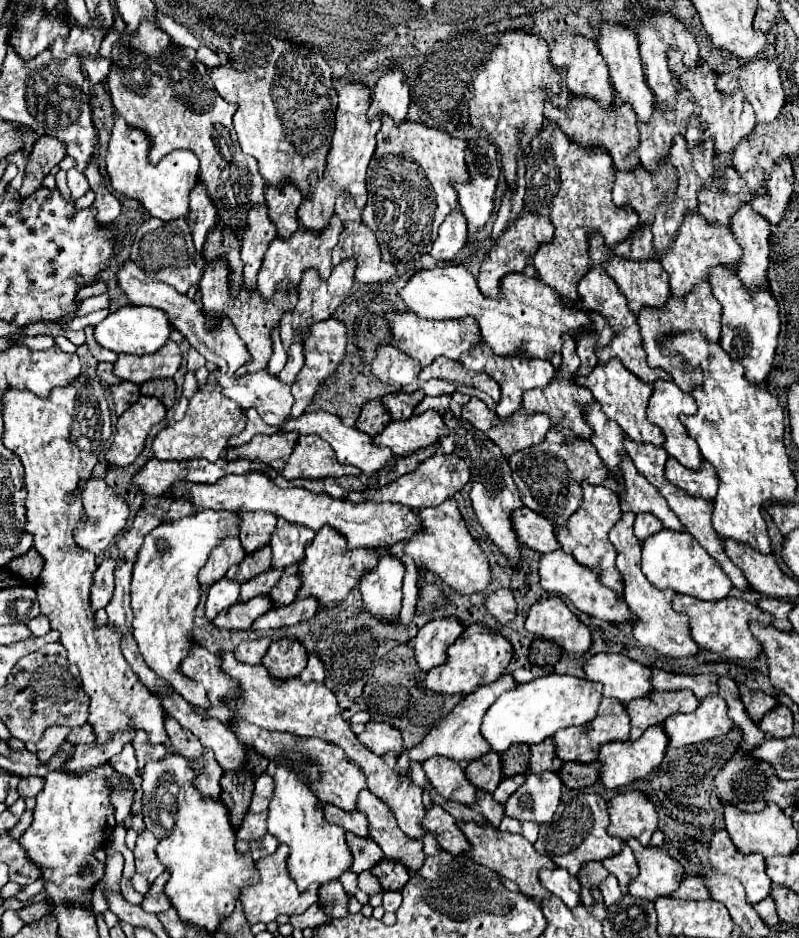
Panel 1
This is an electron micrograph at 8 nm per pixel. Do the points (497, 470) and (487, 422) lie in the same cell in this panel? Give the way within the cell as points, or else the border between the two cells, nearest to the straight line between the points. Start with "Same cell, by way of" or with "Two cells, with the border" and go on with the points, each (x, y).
Two cells, with the border (478, 433), (488, 437), (500, 448), (502, 454), (508, 458)

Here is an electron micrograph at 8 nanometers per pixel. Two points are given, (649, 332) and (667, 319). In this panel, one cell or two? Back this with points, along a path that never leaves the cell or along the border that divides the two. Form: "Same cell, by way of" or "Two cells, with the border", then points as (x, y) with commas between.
Same cell, by way of (660, 328)

